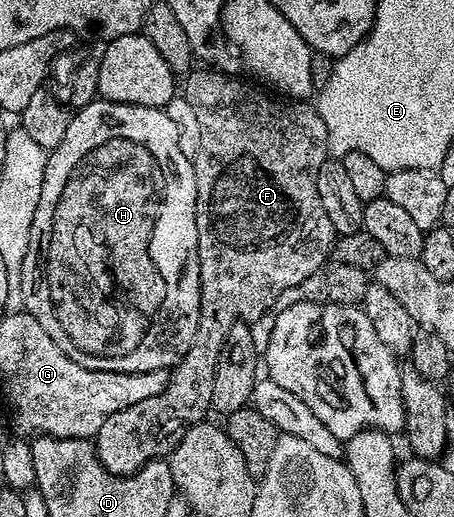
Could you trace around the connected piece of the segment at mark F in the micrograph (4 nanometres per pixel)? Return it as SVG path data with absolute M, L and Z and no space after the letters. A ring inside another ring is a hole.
M209 67L194 68L184 81L183 95L199 118L199 151L191 159L197 188L197 254L201 284L199 331L195 331L193 346L187 355L173 366L169 383L159 395L143 399L143 403L134 403L132 407L123 407L123 411L115 411L115 415L99 427L95 438L97 458L106 471L116 477L129 477L148 461L168 458L183 439L186 429L210 416L215 367L231 327L238 324L239 319L266 316L269 308L272 310L276 306L284 289L306 284L310 280L308 277L317 272L318 276L326 268L339 236L331 227L331 219L327 219L323 199L319 199L319 167L323 167L330 151L327 127L316 108L301 99L278 99L268 92L256 93L248 80Z

